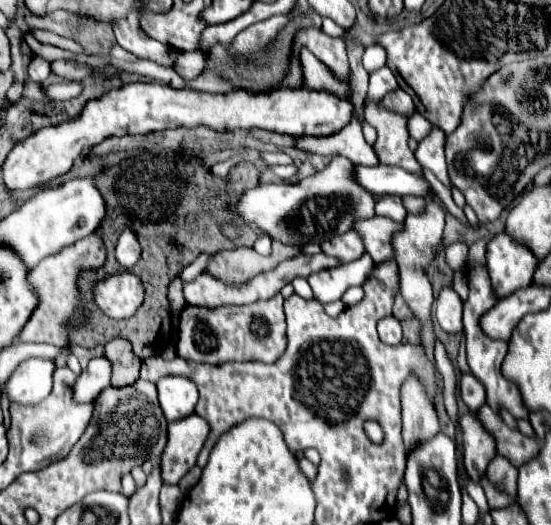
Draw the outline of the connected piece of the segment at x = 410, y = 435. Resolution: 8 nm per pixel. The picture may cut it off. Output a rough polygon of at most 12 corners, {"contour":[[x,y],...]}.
{"contour":[[411,375],[401,387],[405,449],[439,433],[423,381]]}

